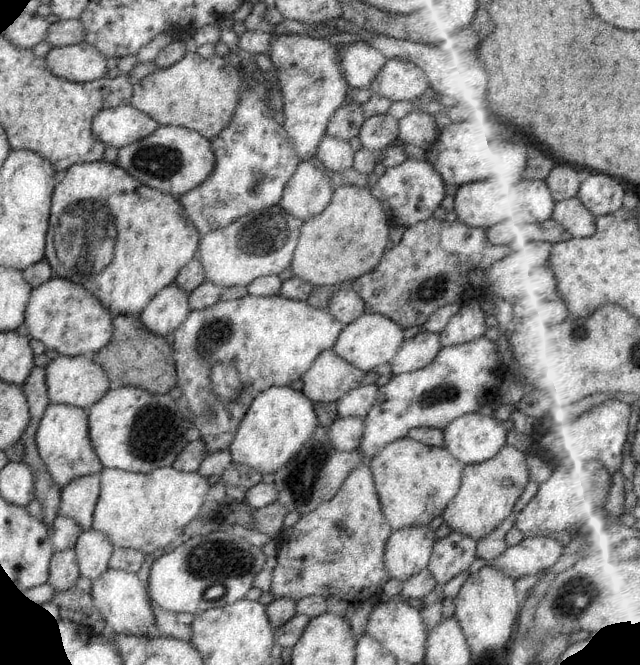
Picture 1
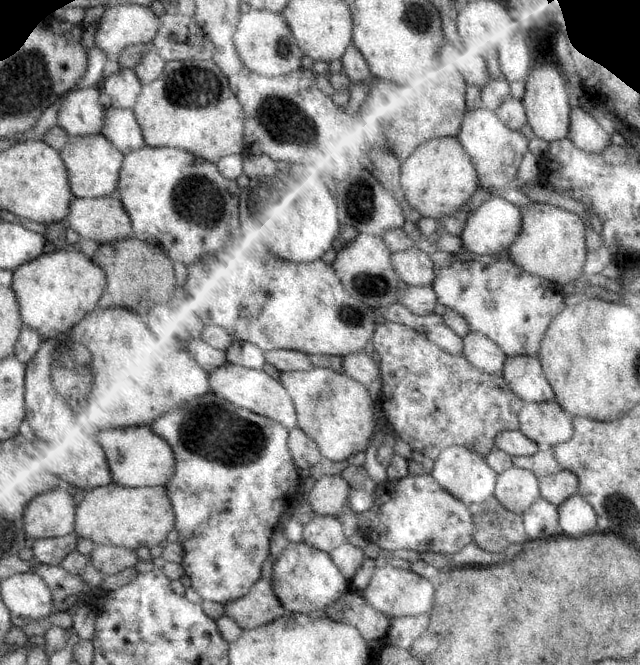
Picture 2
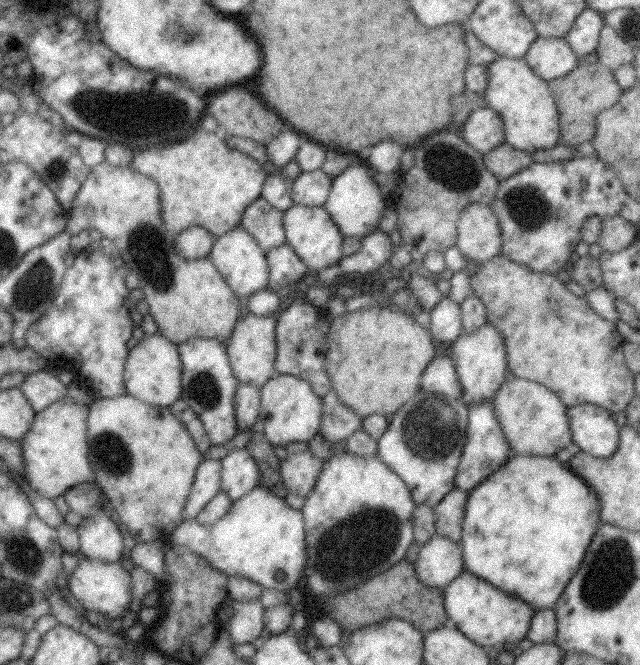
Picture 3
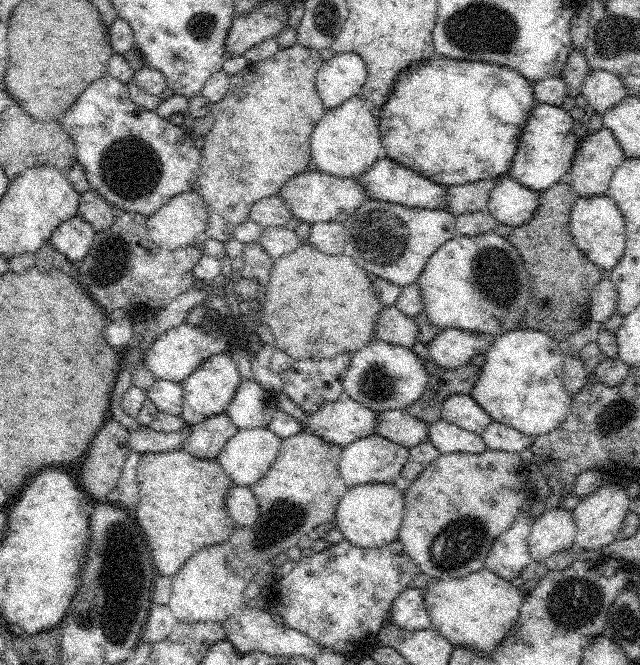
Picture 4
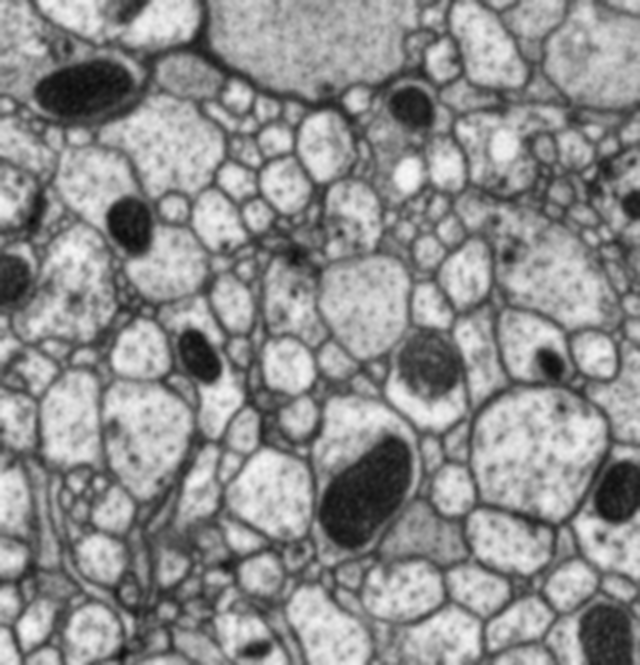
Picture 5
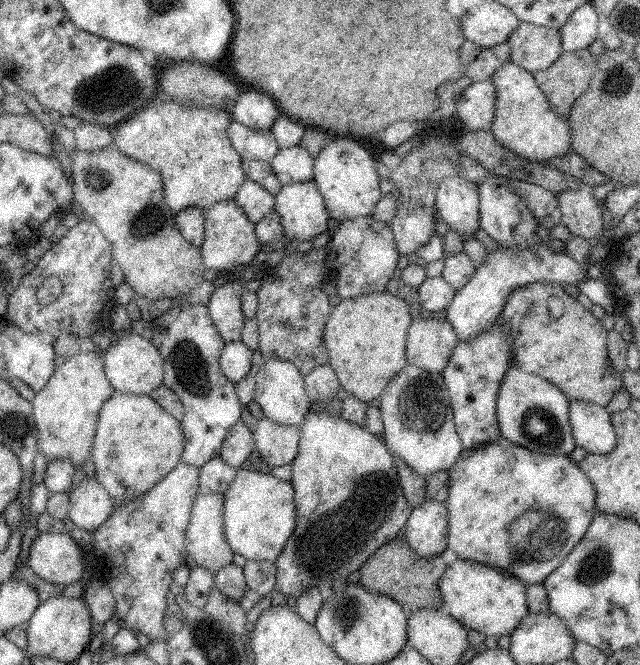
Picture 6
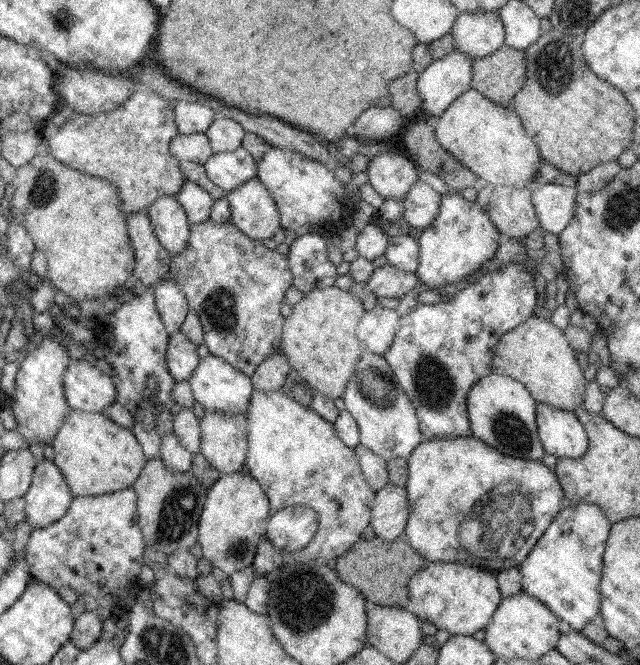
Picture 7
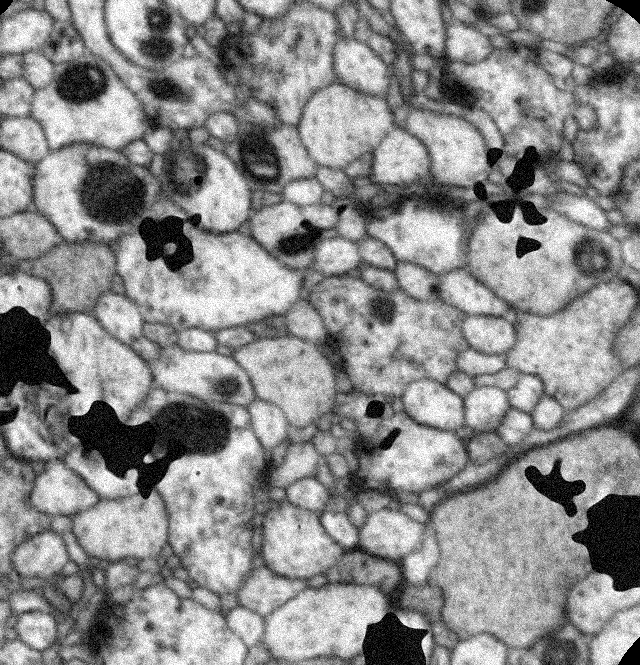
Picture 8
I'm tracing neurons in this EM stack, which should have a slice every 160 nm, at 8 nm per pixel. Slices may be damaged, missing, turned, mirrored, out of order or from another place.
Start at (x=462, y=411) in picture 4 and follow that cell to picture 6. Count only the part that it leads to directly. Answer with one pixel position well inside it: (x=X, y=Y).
(x=238, y=443)

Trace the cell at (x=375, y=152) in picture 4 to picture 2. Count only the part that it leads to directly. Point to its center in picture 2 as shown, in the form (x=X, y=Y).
(x=138, y=457)

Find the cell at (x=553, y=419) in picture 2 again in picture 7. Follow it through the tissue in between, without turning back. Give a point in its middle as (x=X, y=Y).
(x=172, y=227)

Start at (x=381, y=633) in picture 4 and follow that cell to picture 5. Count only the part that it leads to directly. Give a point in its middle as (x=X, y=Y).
(x=17, y=414)

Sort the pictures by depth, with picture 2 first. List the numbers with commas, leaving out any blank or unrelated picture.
2, 8, 7, 1, 6, 5, 3, 4

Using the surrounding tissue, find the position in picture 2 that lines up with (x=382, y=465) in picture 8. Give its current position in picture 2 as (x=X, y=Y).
(x=397, y=515)

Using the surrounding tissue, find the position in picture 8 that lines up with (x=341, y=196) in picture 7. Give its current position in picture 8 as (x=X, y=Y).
(x=387, y=475)

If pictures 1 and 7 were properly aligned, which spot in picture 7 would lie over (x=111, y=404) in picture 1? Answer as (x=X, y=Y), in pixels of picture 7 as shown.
(x=358, y=627)

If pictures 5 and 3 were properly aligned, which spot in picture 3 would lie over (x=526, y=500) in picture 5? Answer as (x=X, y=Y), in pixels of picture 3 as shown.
(x=513, y=568)

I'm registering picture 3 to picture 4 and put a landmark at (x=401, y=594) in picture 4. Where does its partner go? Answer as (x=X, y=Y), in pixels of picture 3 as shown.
(x=72, y=391)

